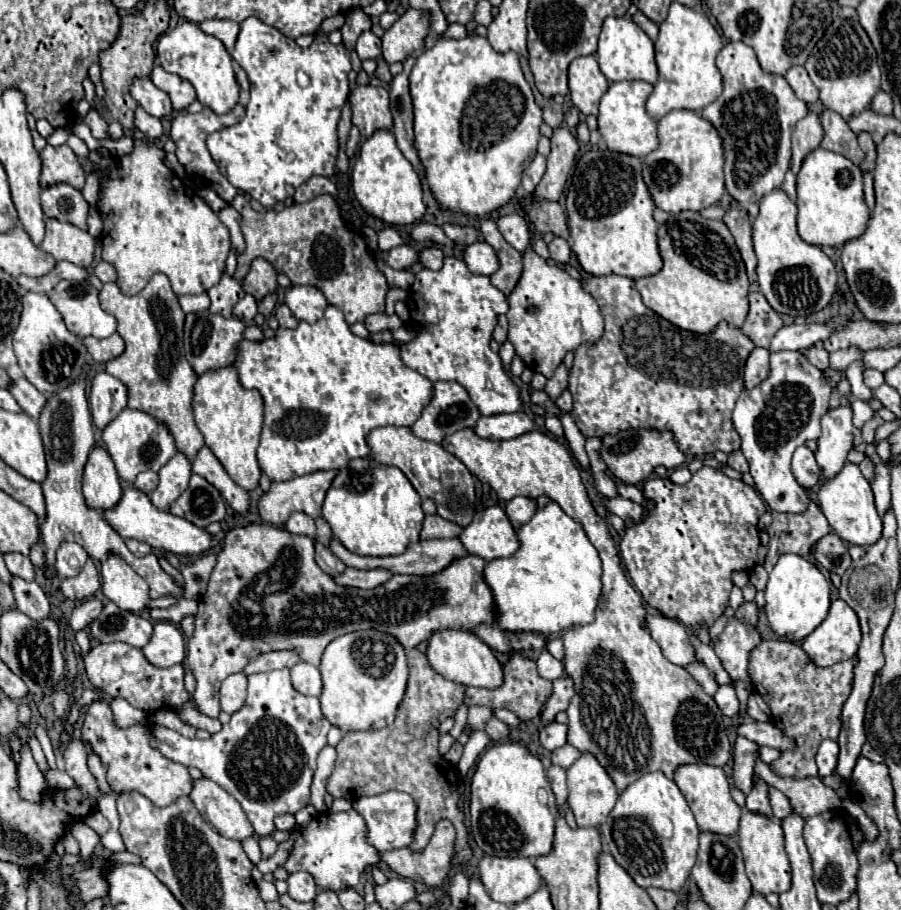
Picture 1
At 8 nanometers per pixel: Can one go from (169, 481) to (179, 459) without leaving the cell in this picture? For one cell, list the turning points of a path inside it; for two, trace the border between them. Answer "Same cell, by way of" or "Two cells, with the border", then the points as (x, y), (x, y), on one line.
Same cell, by way of (171, 469)

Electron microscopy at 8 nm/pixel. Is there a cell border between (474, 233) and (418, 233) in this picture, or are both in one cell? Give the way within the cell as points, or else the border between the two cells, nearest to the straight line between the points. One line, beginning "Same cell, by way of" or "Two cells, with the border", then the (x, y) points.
Two cells, with the border (441, 227), (442, 230), (444, 230), (444, 232), (446, 233), (446, 236), (448, 236), (450, 240), (453, 240), (455, 242), (456, 246)

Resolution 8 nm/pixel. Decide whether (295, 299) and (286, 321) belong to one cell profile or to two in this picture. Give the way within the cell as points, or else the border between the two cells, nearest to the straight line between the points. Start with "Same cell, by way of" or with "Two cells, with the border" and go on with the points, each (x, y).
Two cells, with the border (283, 301), (286, 303), (286, 306), (290, 308), (292, 314), (299, 321)

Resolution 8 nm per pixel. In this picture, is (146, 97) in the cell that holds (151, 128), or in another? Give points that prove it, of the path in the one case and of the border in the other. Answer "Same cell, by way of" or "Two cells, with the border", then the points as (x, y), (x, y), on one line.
Two cells, with the border (139, 105), (142, 106), (142, 108), (144, 108), (144, 110), (148, 112), (148, 114), (151, 114), (152, 116), (159, 118), (161, 121), (165, 123)

